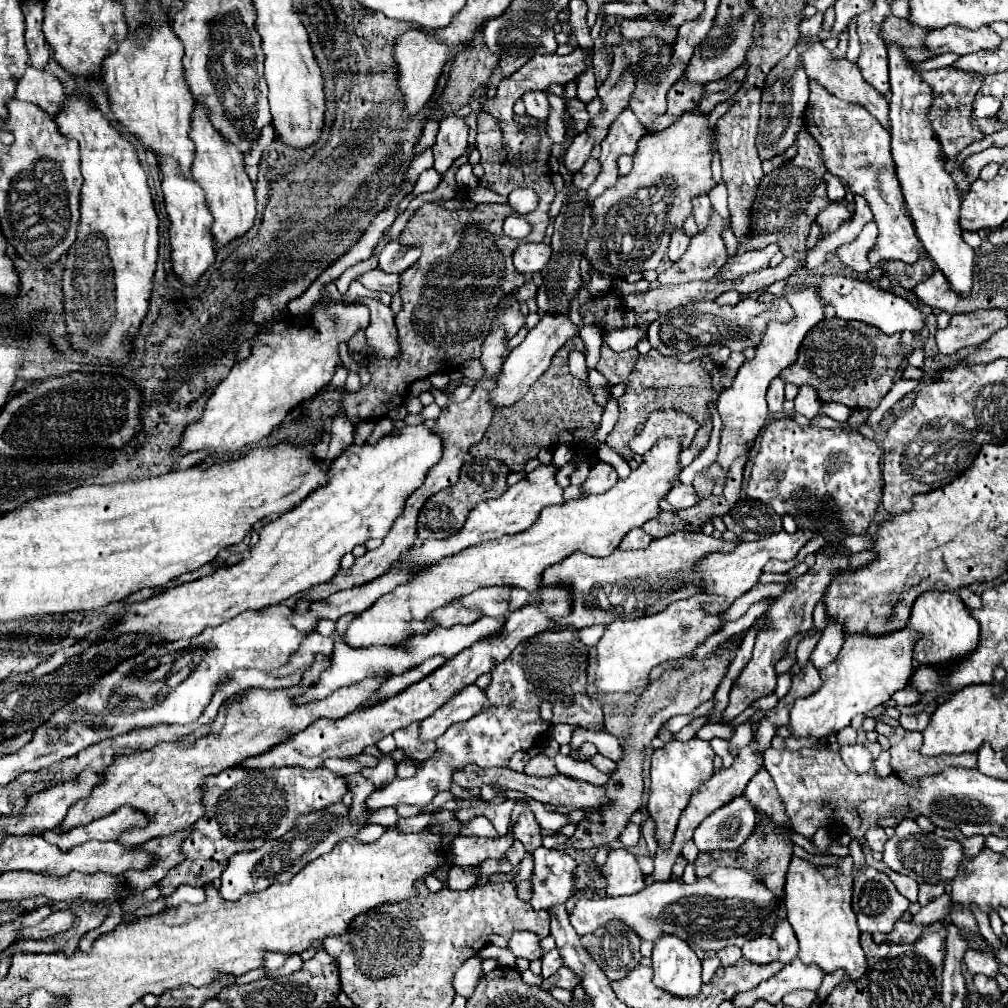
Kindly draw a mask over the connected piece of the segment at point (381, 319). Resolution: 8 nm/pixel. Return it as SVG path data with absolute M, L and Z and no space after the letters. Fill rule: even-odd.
M360 298L354 304L364 304L370 308L370 324L366 328L368 346L378 356L384 356L384 358L392 358L400 354L400 348L396 342L396 326L394 326L392 308L372 298Z

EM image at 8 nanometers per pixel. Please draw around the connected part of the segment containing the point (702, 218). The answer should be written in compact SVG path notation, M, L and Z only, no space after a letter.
M700 194L692 200L692 212L694 212L694 218L696 218L696 224L698 224L698 230L706 230L708 222L710 222L710 214L712 214L712 204L708 200L708 194Z

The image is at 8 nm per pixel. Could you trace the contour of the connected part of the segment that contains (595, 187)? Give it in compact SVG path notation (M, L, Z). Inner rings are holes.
M624 108L622 114L612 122L608 136L602 140L602 154L600 164L602 170L596 178L596 182L588 188L588 202L598 198L604 190L616 184L618 180L618 168L616 160L622 154L634 154L638 140L644 136L644 126L640 126L640 120L636 114L632 114L630 108Z

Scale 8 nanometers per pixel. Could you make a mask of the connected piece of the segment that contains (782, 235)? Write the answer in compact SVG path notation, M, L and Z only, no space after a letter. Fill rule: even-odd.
M800 130L796 146L798 152L792 160L786 160L782 166L762 176L750 210L750 236L738 242L736 254L744 254L748 250L762 250L768 244L778 244L784 256L804 250L810 224L814 222L818 212L830 204L824 182L824 174L828 170L824 166L824 160L820 158L820 146L816 146L816 140L806 130Z

